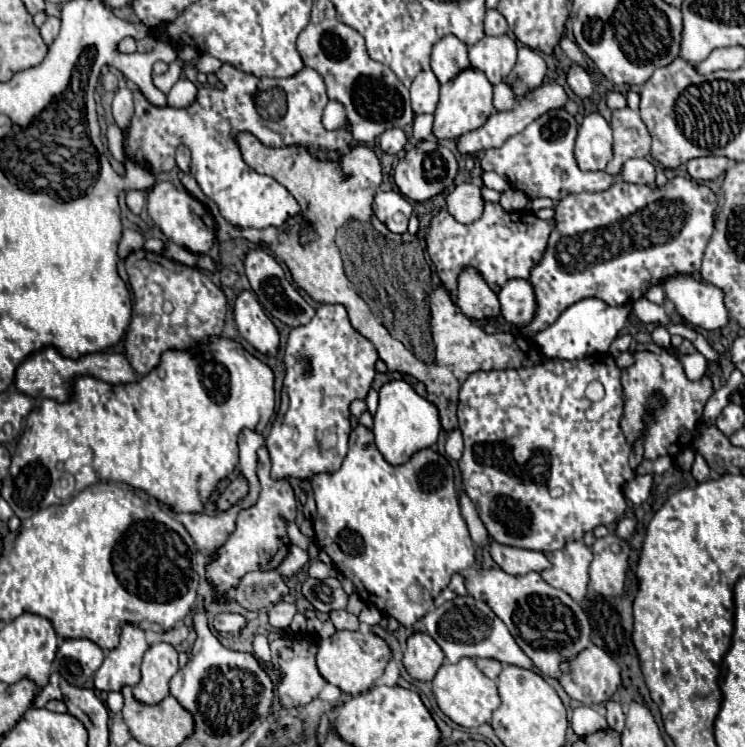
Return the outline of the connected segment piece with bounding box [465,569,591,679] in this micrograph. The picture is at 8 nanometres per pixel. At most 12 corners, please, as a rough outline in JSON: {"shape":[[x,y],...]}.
{"shape":[[539,573],[465,577],[547,677],[591,643],[585,611]]}

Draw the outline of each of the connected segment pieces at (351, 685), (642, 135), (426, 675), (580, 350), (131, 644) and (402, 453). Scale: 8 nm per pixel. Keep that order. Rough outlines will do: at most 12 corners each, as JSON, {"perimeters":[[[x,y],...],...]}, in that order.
{"perimeters":[[[335,631],[317,667],[347,695],[365,693],[391,659],[375,633]],[[629,107],[613,111],[615,177],[627,159],[649,155],[651,135]],[[427,633],[407,639],[403,665],[431,681],[445,655]],[[573,303],[535,335],[547,359],[607,353],[631,305]],[[125,625],[121,643],[109,651],[95,687],[121,691],[137,685],[147,649],[145,633]],[[407,381],[379,389],[377,449],[389,463],[435,445],[437,407]]]}

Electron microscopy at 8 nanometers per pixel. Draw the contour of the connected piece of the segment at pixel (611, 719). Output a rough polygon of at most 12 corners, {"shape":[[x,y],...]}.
{"shape":[[617,701],[607,703],[607,723],[623,731],[625,715]]}

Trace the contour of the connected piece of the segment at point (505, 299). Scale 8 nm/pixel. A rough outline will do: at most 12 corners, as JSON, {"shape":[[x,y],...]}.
{"shape":[[509,279],[497,297],[503,317],[525,325],[537,307],[525,279]]}

